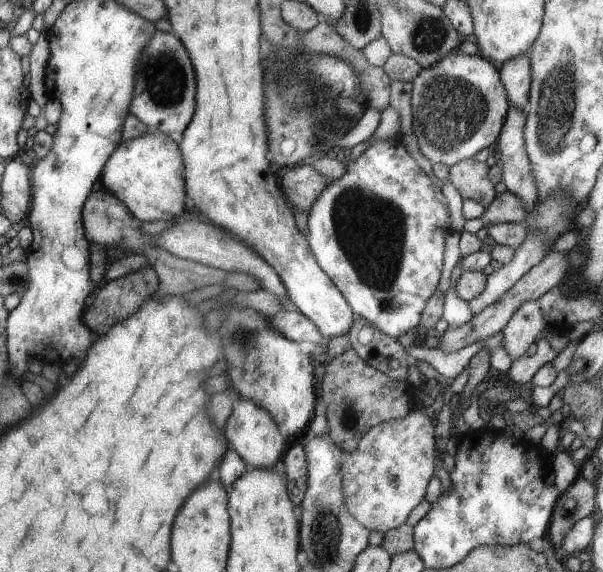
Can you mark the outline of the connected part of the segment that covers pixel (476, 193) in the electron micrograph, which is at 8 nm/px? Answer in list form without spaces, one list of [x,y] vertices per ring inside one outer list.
[[[470,158],[449,167],[449,181],[461,191],[462,197],[471,197],[487,208],[498,195],[490,178],[486,162]]]

